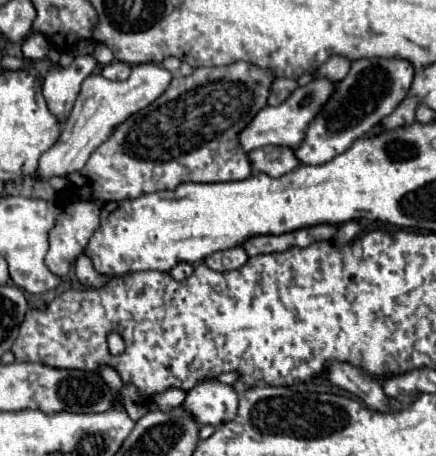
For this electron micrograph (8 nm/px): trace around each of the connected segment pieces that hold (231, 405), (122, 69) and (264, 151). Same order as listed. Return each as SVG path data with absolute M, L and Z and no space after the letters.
M215 377L199 381L185 397L183 407L187 411L193 411L193 417L201 425L213 425L219 427L237 415L237 403L239 393Z
M111 61L109 65L105 65L103 67L103 71L101 71L101 75L105 77L105 79L113 79L113 81L117 81L117 79L127 79L129 77L129 71L131 71L131 67L127 65L127 63L121 63L121 61Z
M261 147L257 151L249 153L249 159L253 163L253 169L263 171L267 175L285 175L289 171L293 171L293 167L299 165L299 161L295 159L295 153L287 147Z

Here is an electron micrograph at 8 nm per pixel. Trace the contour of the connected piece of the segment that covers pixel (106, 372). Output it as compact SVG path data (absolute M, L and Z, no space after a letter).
M101 365L101 367L99 367L99 373L101 373L101 377L105 379L105 383L107 383L109 387L113 387L113 391L119 391L119 389L123 387L123 381L121 381L121 377L117 375L117 371L115 371L113 367Z

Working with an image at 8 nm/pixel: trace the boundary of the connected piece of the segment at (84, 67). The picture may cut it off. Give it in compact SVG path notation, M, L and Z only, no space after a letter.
M93 55L76 56L69 67L51 65L43 79L43 97L59 121L69 117L83 79L91 75L95 67L97 59Z

